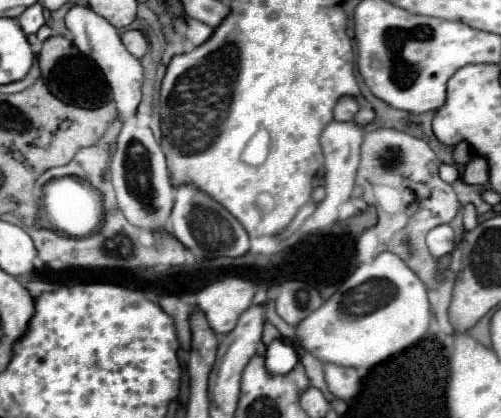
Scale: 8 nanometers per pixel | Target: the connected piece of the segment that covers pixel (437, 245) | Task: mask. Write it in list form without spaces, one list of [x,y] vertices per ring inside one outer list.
[[[437,225],[435,229],[429,231],[427,235],[427,247],[433,257],[443,257],[449,255],[455,247],[455,233],[449,225]]]

